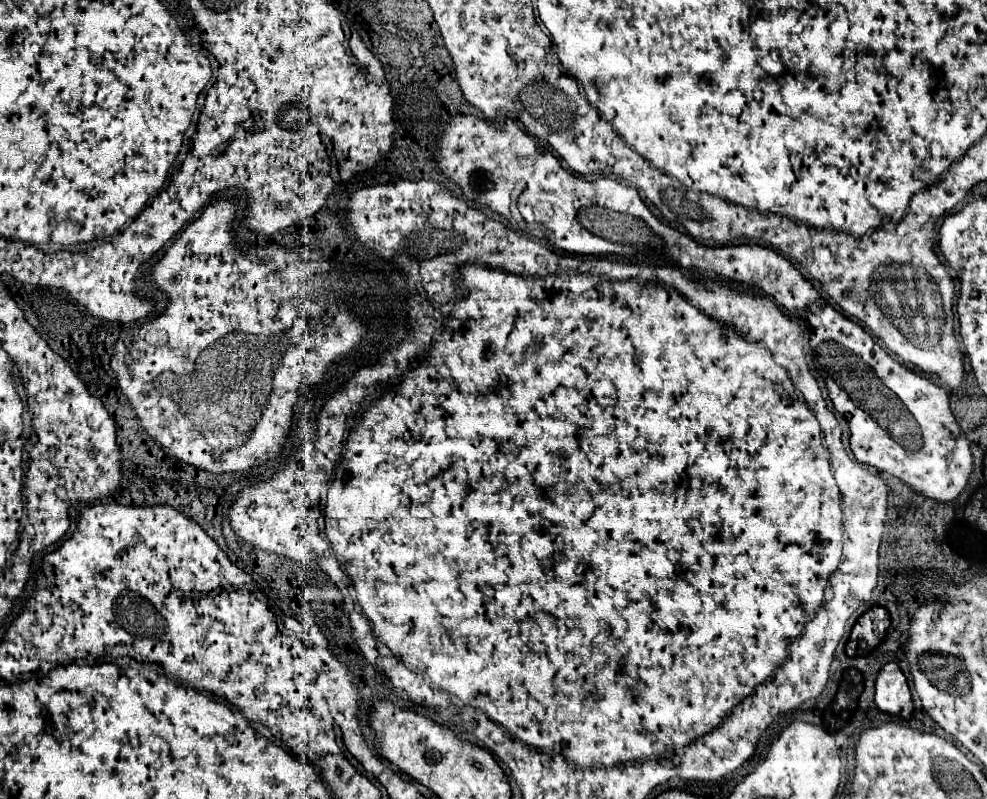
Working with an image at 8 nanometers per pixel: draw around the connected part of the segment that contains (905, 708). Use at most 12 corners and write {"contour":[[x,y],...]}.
{"contour":[[896,663],[876,677],[880,711],[908,719],[914,711],[908,681]]}

